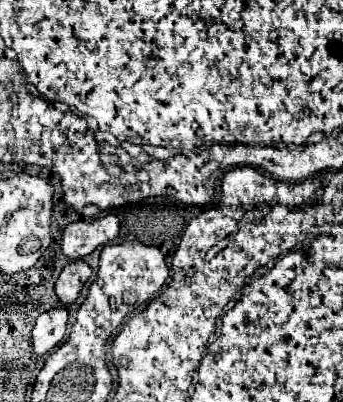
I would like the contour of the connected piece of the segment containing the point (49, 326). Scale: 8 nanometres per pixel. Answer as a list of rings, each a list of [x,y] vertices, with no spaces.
[[[54,308],[38,316],[32,328],[32,344],[38,358],[50,352],[64,338],[66,324],[68,324],[66,308]]]

